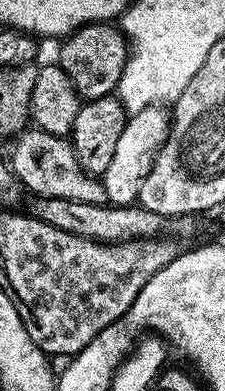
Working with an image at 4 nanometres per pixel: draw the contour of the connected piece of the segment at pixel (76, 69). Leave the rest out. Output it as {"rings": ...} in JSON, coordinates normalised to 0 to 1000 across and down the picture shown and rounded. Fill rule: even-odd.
{"rings":[[[498,56],[396,59],[324,87],[284,92],[271,115],[262,169],[298,187],[298,197],[316,197],[364,256],[436,253],[516,235],[582,128],[582,113],[533,66]]]}

